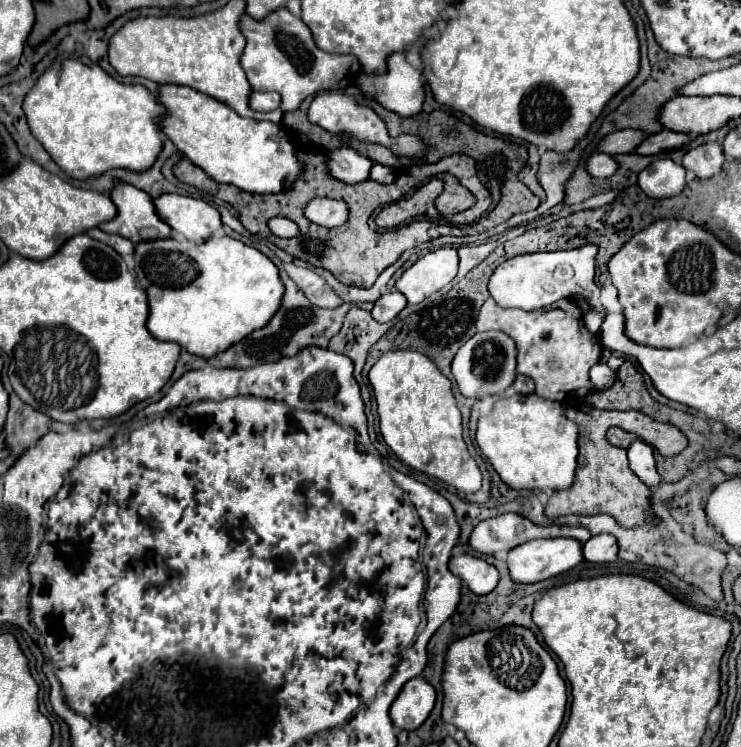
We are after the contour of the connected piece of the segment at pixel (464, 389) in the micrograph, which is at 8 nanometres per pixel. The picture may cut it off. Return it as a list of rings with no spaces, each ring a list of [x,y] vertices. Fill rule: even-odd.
[[[485,331],[473,335],[455,355],[451,363],[453,379],[457,381],[457,387],[461,395],[483,399],[485,395],[497,395],[501,397],[509,385],[513,385],[517,377],[517,349],[515,343],[509,339],[509,335],[501,331]]]

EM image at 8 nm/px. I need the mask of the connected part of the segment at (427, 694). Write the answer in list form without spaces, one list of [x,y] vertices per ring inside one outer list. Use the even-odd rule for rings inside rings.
[[[421,675],[407,681],[389,711],[395,727],[415,731],[429,717],[435,697],[435,689]]]

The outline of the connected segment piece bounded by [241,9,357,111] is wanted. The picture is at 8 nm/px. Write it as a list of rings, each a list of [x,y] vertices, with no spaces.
[[[288,9],[275,11],[263,21],[243,15],[241,31],[247,39],[241,55],[241,67],[245,69],[253,91],[277,91],[283,99],[283,111],[297,111],[303,99],[313,93],[339,89],[341,81],[349,75],[349,69],[357,61],[351,55],[331,55],[321,51],[315,45],[309,27]]]

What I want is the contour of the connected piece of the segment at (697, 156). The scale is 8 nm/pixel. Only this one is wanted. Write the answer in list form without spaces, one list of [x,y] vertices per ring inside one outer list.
[[[707,143],[701,147],[693,147],[683,157],[683,167],[693,171],[699,179],[709,179],[723,169],[725,155],[719,143]]]

